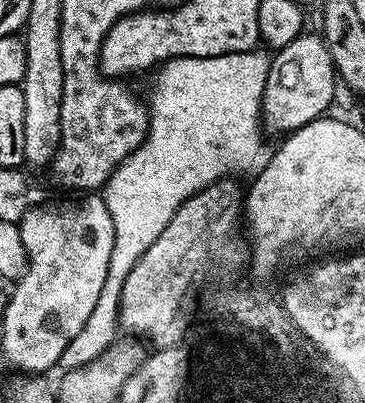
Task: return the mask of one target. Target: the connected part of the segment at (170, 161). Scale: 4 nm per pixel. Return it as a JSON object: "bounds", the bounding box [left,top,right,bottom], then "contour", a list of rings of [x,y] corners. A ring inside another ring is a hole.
{"bounds":[92,50,272,354],"contour":[[[255,50],[252,52],[229,52],[228,54],[224,54],[223,56],[209,56],[208,58],[196,58],[195,56],[175,56],[173,60],[167,60],[165,64],[161,65],[157,69],[158,77],[154,80],[154,89],[150,92],[150,100],[148,99],[148,111],[150,114],[150,129],[146,132],[146,141],[142,143],[137,150],[132,153],[127,160],[125,160],[122,164],[118,165],[117,168],[114,169],[113,174],[110,175],[110,181],[104,185],[104,199],[106,202],[106,209],[108,210],[108,214],[112,218],[112,230],[114,231],[114,241],[112,242],[112,252],[110,257],[108,258],[108,272],[106,277],[104,278],[104,286],[100,290],[100,298],[96,298],[96,306],[94,307],[94,314],[92,317],[92,329],[94,328],[94,348],[95,353],[101,354],[106,351],[107,348],[111,347],[115,343],[116,337],[114,337],[114,328],[116,329],[116,325],[118,324],[118,303],[120,302],[120,298],[122,297],[122,287],[124,286],[124,282],[128,278],[128,274],[132,270],[132,266],[136,266],[136,262],[139,258],[144,254],[144,250],[148,250],[148,246],[152,246],[152,242],[156,242],[156,238],[160,238],[160,234],[164,230],[164,226],[168,226],[168,222],[172,218],[172,214],[176,214],[176,210],[179,208],[181,204],[185,202],[188,198],[192,198],[192,194],[196,194],[200,190],[204,190],[209,186],[209,184],[215,184],[218,180],[229,177],[231,174],[238,174],[234,172],[243,172],[247,178],[253,178],[258,175],[258,173],[264,170],[264,166],[270,160],[272,152],[268,147],[265,148],[262,145],[262,136],[264,137],[264,129],[260,123],[260,117],[262,114],[262,95],[264,94],[264,86],[266,85],[266,79],[268,78],[268,70],[270,69],[270,61],[271,57],[265,51]]]}

